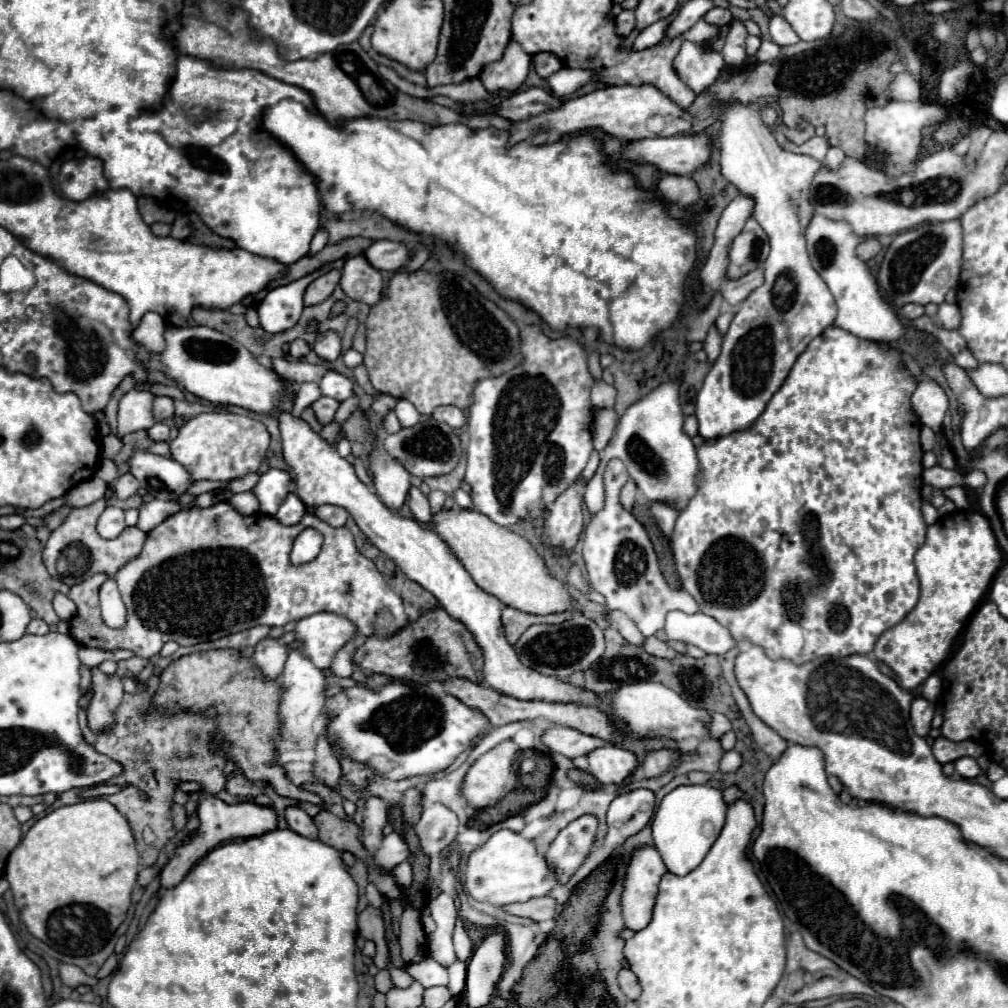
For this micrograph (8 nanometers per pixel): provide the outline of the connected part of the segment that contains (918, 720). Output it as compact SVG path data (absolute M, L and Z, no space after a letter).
M915 698L911 702L911 724L919 736L927 736L931 730L931 720L935 714L935 704L925 698Z

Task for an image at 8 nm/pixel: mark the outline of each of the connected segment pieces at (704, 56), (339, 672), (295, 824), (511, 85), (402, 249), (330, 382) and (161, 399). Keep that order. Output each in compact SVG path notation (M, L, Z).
M683 42L673 66L679 78L699 94L699 92L705 92L709 84L715 82L715 76L719 76L725 62L719 52L709 50L707 46Z
M351 640L347 646L343 646L339 650L339 654L335 656L333 664L331 664L331 670L335 676L351 676L353 670L355 670L355 664L353 664L353 652L355 652L355 646L357 642Z
M297 806L287 808L285 818L287 818L287 824L289 824L289 828L293 832L297 832L297 834L301 834L305 838L317 838L317 826L315 826L313 818L305 810L301 810Z
M511 40L503 52L503 58L487 64L481 70L479 80L491 94L497 90L515 92L525 82L529 66L531 66L531 56L521 48L521 44Z
M391 240L373 242L363 252L363 256L377 270L391 270L391 272L399 270L401 266L405 266L409 262L409 250L407 250L407 246L399 244L399 242L391 242Z
M329 370L323 376L323 380L319 382L319 388L321 388L321 392L325 396L331 396L331 398L335 398L339 402L353 396L353 382L347 376L343 376L339 372L333 372L333 370Z
M157 396L157 398L155 398L155 404L153 404L153 412L155 412L155 418L157 418L157 420L171 418L171 416L175 414L175 410L173 410L173 400L167 398L167 396Z

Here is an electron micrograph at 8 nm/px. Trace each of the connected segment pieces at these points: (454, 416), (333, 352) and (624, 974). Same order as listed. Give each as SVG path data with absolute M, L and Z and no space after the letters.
M439 406L433 416L441 422L447 422L453 428L461 428L465 424L465 414L457 406Z
M319 332L313 350L323 360L335 360L341 354L341 338L337 332Z
M623 968L619 972L619 986L625 992L625 996L629 1000L637 1000L637 996L641 996L641 984L637 980L637 976L633 976L633 972L629 968Z

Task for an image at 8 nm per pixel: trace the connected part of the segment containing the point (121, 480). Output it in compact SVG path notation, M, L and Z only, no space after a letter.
M123 474L117 478L117 482L113 484L113 492L115 492L115 498L117 500L127 500L131 498L133 494L137 494L139 490L139 480L135 480L131 474Z

